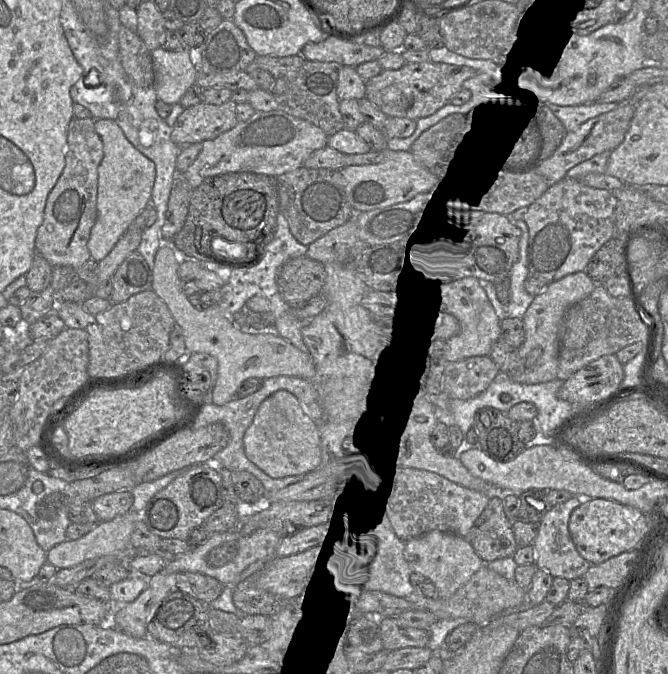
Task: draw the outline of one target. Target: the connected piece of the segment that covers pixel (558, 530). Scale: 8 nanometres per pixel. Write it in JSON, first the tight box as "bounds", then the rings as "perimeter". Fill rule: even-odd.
{"bounds":[533,496,592,580],"perimeter":[[[573,496],[566,502],[552,507],[538,524],[538,534],[533,543],[535,564],[538,569],[547,571],[553,578],[561,577],[574,580],[583,577],[592,565],[577,551],[568,528],[571,513],[579,505],[577,497]]]}

